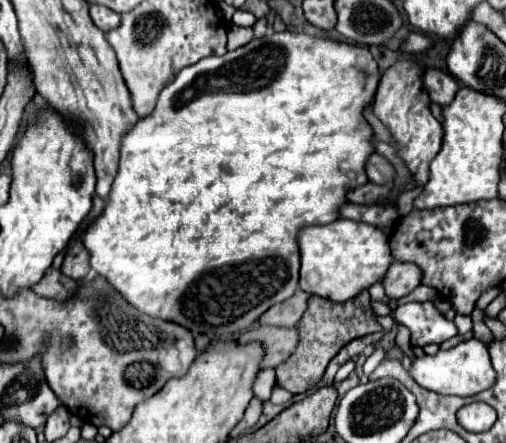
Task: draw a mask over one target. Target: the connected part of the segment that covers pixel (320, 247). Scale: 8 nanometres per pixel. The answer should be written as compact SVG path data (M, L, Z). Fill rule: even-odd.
M339 218L325 226L307 226L299 234L301 248L301 280L299 288L307 294L317 294L333 302L347 302L359 296L361 290L381 282L393 264L387 236L363 222Z

